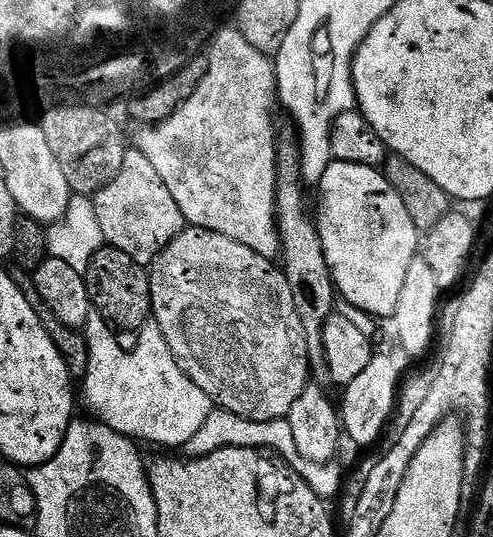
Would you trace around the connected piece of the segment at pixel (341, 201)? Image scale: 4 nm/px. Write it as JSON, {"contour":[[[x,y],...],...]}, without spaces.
{"contour":[[[332,160],[325,175],[319,180],[317,192],[317,226],[338,296],[342,300],[344,297],[353,308],[363,313],[390,318],[397,307],[397,299],[401,299],[401,287],[405,287],[409,263],[415,261],[421,249],[420,230],[415,228],[413,219],[409,219],[409,211],[405,211],[401,195],[378,168],[337,160]]]}

